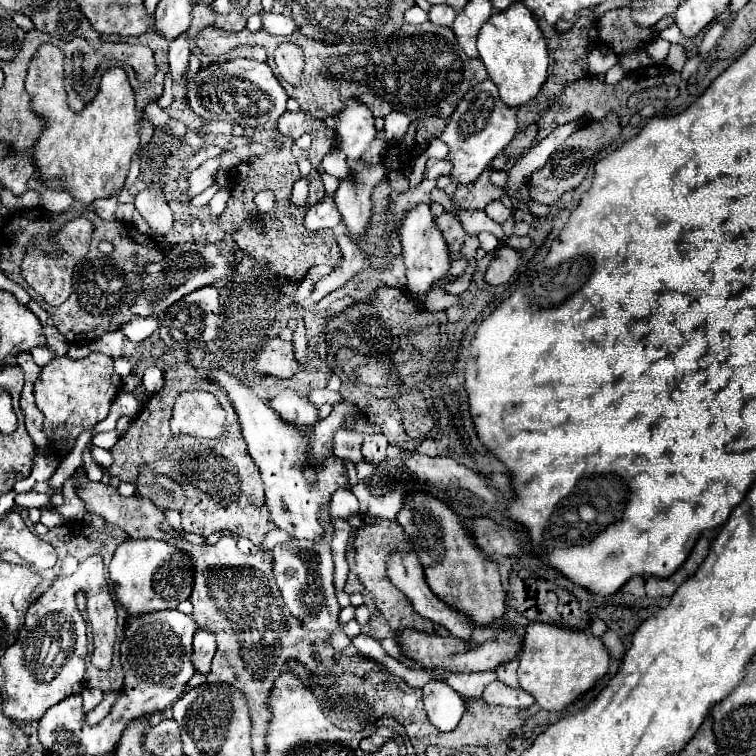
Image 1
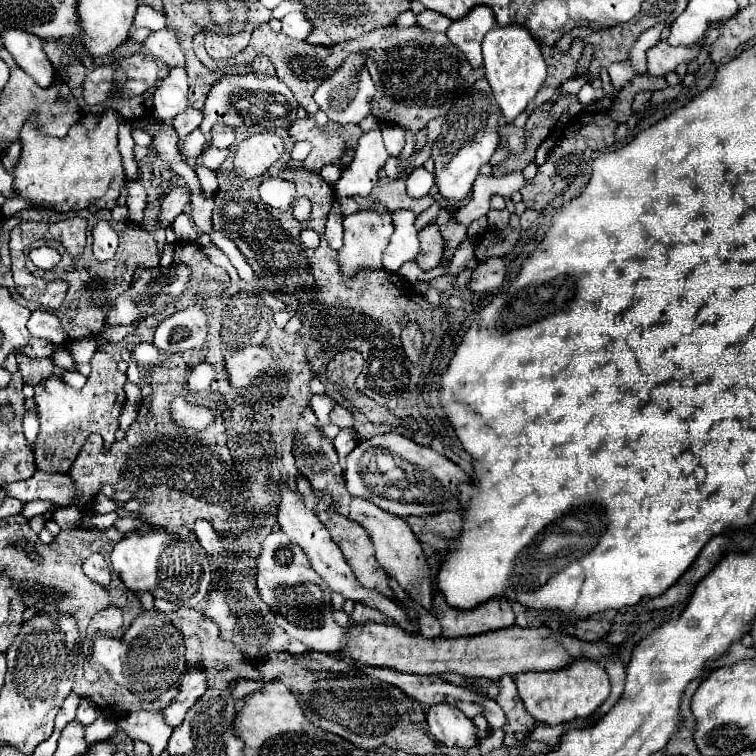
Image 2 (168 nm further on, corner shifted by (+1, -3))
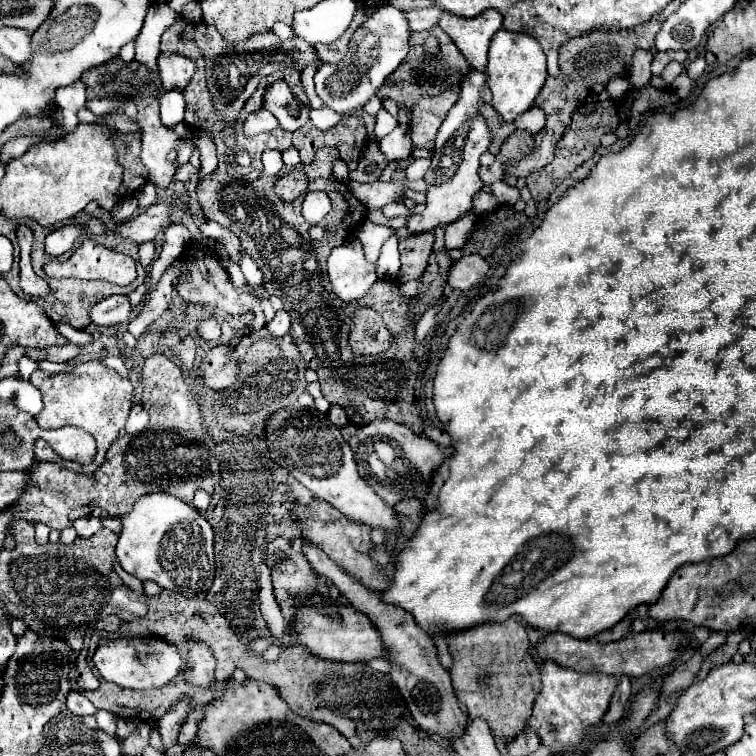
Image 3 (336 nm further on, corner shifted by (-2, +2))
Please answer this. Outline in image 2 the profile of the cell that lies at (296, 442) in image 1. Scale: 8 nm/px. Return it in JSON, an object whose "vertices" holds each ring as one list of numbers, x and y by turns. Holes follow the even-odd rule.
{"vertices":[[277,484,277,486,279,486,279,496,281,496,281,500,279,500,279,512,277,512,277,524,279,524,281,530,289,536,289,540,291,540,293,544,297,544,297,546,307,554,309,564,311,564,313,570,325,580,325,584,327,584,333,592,341,594,341,596,347,598,347,600,361,602,361,604,365,604,365,606,369,606,369,608,373,608,373,610,379,610,381,614,385,614,387,618,391,618,391,620,393,620,399,628,403,628,405,632,417,634,417,628,409,622,407,612,405,612,393,598,387,598,387,596,383,596,381,592,371,590,371,588,365,588,365,586,361,586,361,584,357,582,357,578,355,578,353,570,349,568,349,564,345,562,345,558,343,558,339,546,329,538,329,532,325,530,325,526,321,526,321,522,313,522,313,512,309,512,309,510,305,508,303,500,299,498,299,494,289,492,289,488,283,486,283,484]]}

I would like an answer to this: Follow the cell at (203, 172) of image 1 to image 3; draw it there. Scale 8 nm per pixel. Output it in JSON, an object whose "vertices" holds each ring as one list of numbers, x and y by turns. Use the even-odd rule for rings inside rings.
{"vertices":[[160,203,142,211,138,217,122,223,118,231,136,243,146,243,156,239,172,223,172,205]]}

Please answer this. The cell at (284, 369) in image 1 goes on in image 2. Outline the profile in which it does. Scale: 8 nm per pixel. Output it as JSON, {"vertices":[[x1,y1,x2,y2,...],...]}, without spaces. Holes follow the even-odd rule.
{"vertices":[[249,346,243,350,229,352,229,358,225,358,229,384,233,388,249,386,261,372,269,368,271,362,273,362,273,354,265,346]]}

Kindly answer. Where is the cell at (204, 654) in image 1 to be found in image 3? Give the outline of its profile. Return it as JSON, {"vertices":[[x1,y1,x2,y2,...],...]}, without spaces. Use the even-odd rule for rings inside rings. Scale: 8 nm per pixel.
{"vertices":[[182,697,178,703,172,705,172,709,158,721,158,731,162,735,162,743,164,749,170,749,172,745,176,745,180,727,184,723,184,719,188,717,188,713,192,711,192,703,188,697]]}

